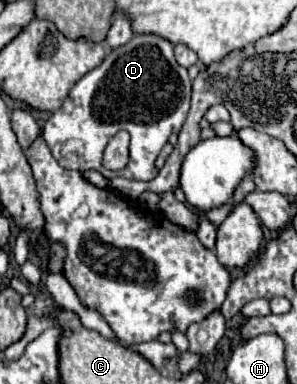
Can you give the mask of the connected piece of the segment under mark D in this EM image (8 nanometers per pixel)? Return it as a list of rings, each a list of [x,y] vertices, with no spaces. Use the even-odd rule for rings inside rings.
[[[136,34],[76,82],[64,104],[46,120],[42,136],[60,166],[78,172],[98,170],[110,180],[110,170],[102,166],[104,148],[120,130],[126,130],[130,134],[130,160],[126,168],[112,174],[148,182],[158,174],[156,158],[170,134],[180,132],[188,108],[190,78],[188,70],[176,62],[174,46],[156,34]]]

